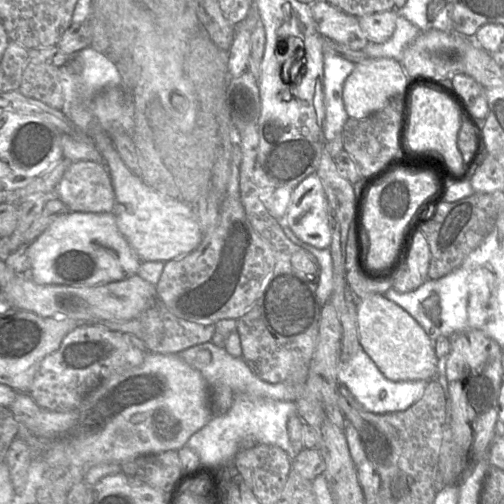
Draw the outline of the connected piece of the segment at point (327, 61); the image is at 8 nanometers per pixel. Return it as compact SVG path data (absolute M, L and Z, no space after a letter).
M324 52L323 59L323 137L328 142L342 133L349 118L343 102L343 87L355 63L330 52Z

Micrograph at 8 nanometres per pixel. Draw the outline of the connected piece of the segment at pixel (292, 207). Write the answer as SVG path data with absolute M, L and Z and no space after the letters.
M316 173L310 174L292 189L283 221L303 242L318 249L329 248L332 239L329 206Z

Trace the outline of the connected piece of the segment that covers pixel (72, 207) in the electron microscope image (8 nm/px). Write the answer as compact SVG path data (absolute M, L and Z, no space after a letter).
M89 160L71 163L53 195L58 197L70 212L107 213L115 210L115 194L107 170L102 164Z

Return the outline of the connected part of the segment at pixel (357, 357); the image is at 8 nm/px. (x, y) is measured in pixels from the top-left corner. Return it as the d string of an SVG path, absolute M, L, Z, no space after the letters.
M362 347L349 360L342 360L339 363L338 378L366 410L376 414L408 409L422 398L429 382L429 380L391 381L387 379Z

